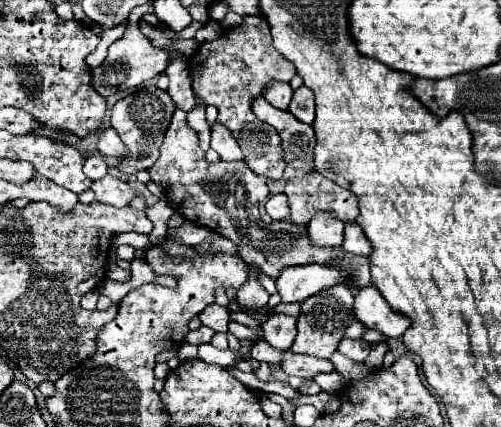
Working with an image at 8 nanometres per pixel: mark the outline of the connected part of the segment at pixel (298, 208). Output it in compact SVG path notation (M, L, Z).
M309 170L307 174L303 174L301 178L291 178L285 186L285 194L289 198L289 208L291 208L291 216L289 220L297 226L307 226L309 220L317 214L317 212L329 212L331 216L335 216L341 222L355 222L355 218L359 216L359 208L357 208L357 198L355 194L351 194L349 190L337 186L333 180L325 178L323 174L319 174L317 170Z

